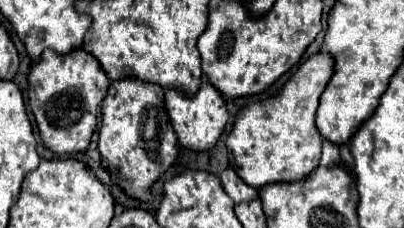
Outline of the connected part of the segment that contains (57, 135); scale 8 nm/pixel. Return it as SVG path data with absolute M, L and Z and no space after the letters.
M45 49L29 71L29 103L45 147L59 155L85 151L97 127L97 109L101 107L109 83L99 61L85 49L73 49L67 55Z

